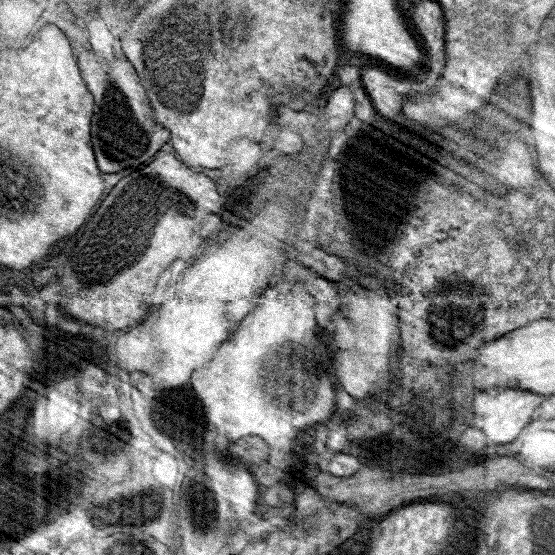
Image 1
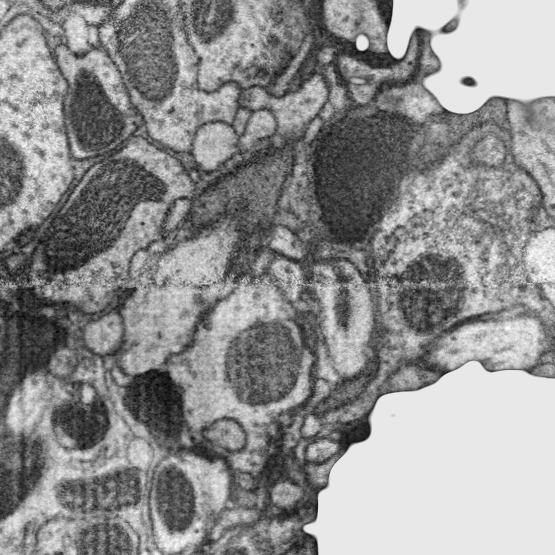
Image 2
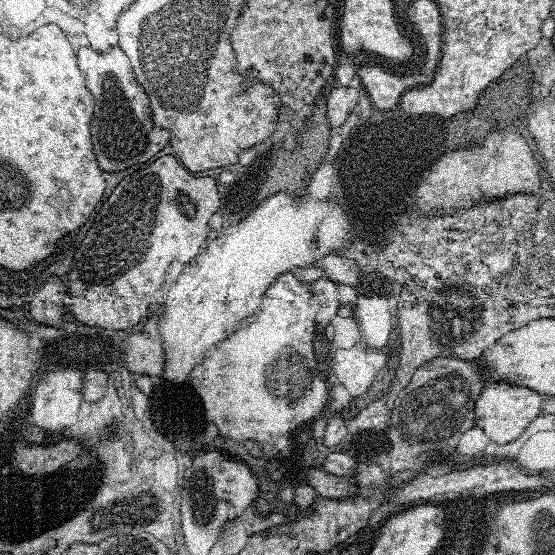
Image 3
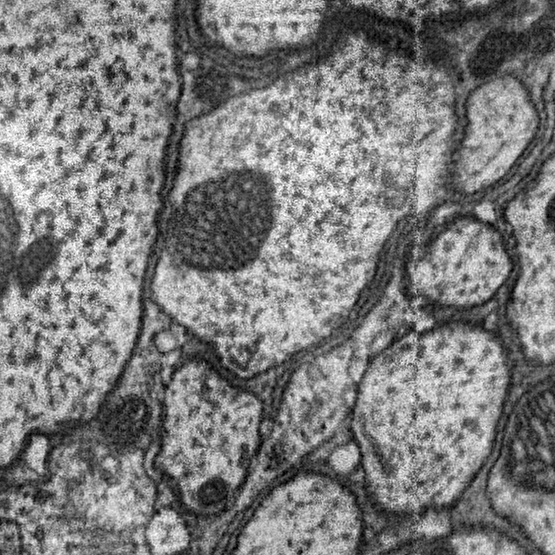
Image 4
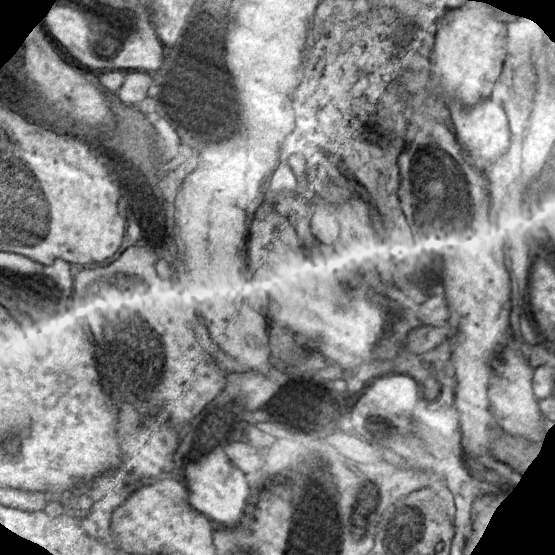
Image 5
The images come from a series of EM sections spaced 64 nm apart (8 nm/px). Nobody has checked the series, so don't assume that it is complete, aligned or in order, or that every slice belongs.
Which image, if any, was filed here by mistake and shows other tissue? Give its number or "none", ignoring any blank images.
4

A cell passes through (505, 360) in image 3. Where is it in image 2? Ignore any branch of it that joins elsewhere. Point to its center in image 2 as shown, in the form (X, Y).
(510, 343)

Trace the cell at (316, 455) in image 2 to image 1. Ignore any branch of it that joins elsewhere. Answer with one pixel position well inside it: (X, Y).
(343, 465)

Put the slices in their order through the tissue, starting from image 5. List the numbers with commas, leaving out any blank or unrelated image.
5, 3, 1, 2

